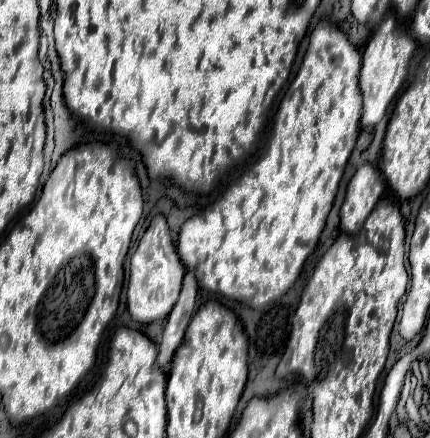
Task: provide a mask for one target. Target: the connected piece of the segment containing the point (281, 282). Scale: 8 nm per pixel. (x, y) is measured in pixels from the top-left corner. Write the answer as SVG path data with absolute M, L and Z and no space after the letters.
M320 21L310 35L302 67L278 107L274 131L264 155L234 185L230 185L216 203L182 225L178 235L178 255L182 263L190 271L198 271L202 263L210 261L214 277L218 277L218 291L222 295L246 303L248 307L262 307L272 299L282 297L298 279L304 261L316 249L326 217L332 209L338 183L360 133L360 65L362 55L346 39L346 35L330 21Z

